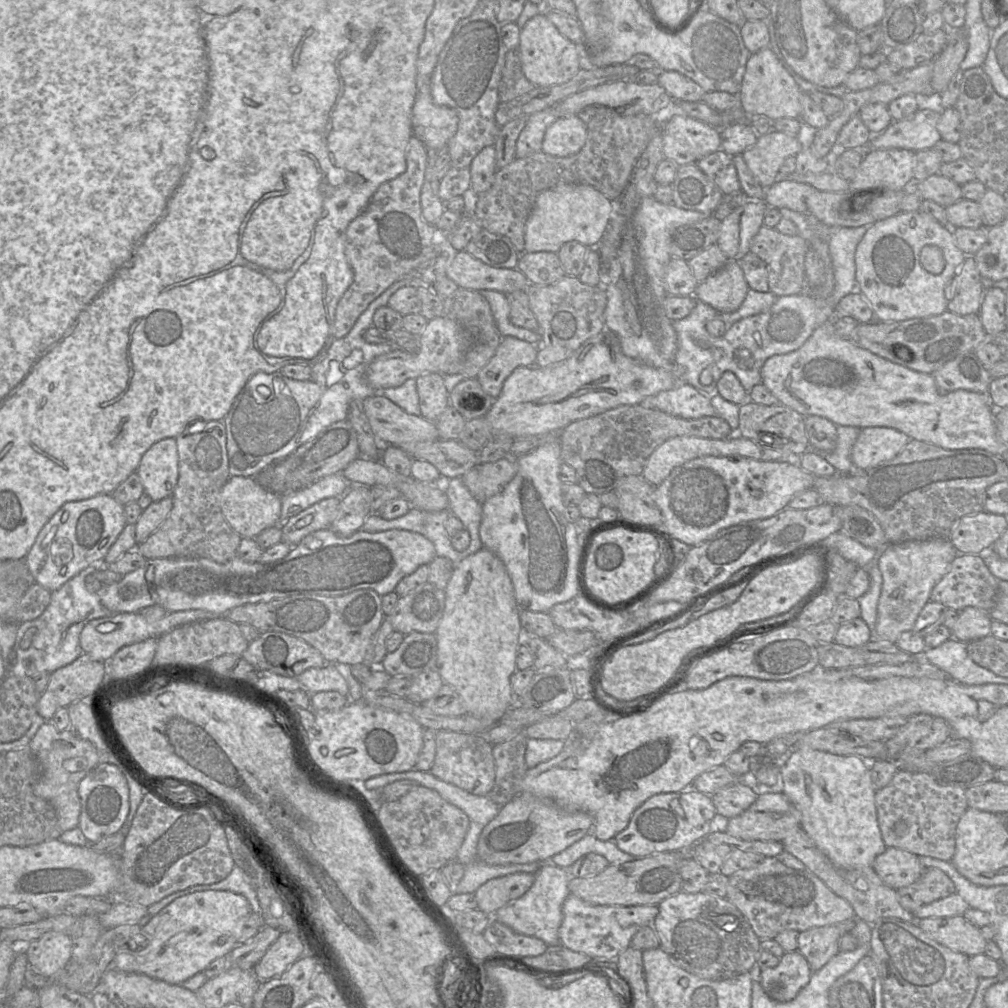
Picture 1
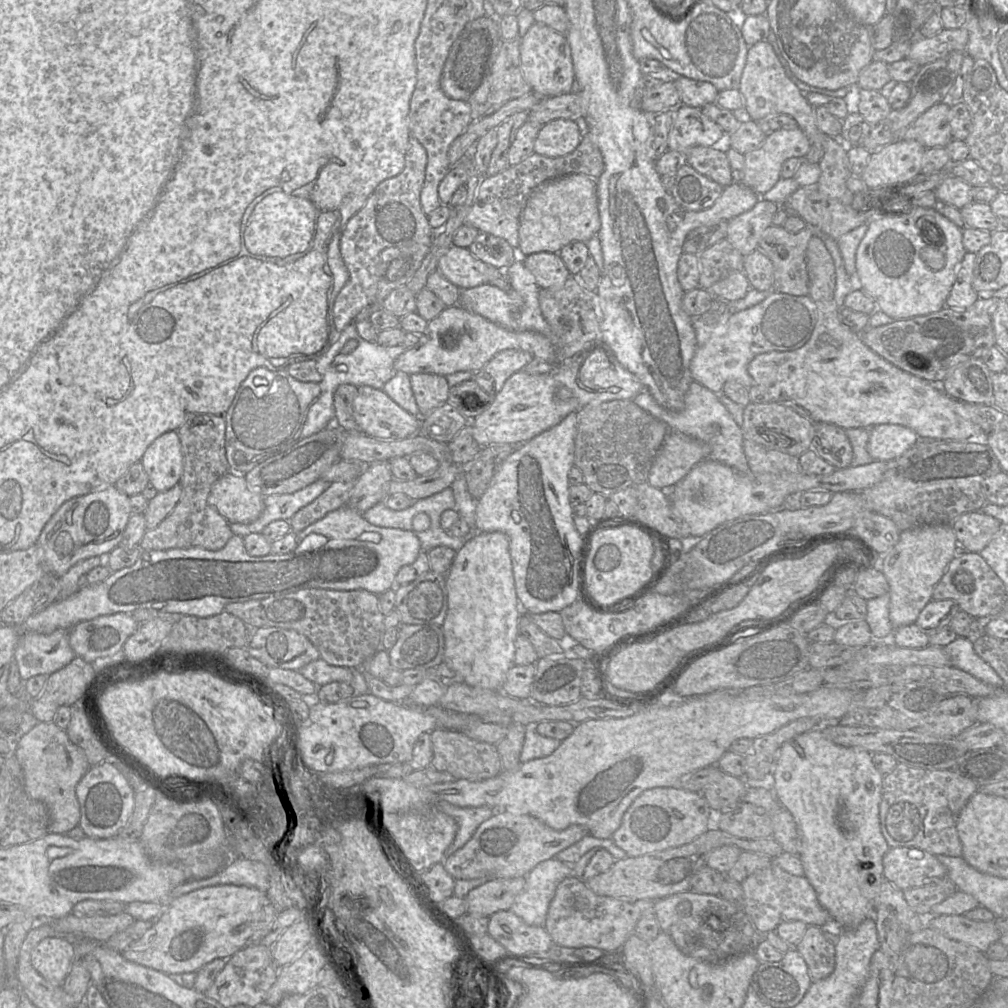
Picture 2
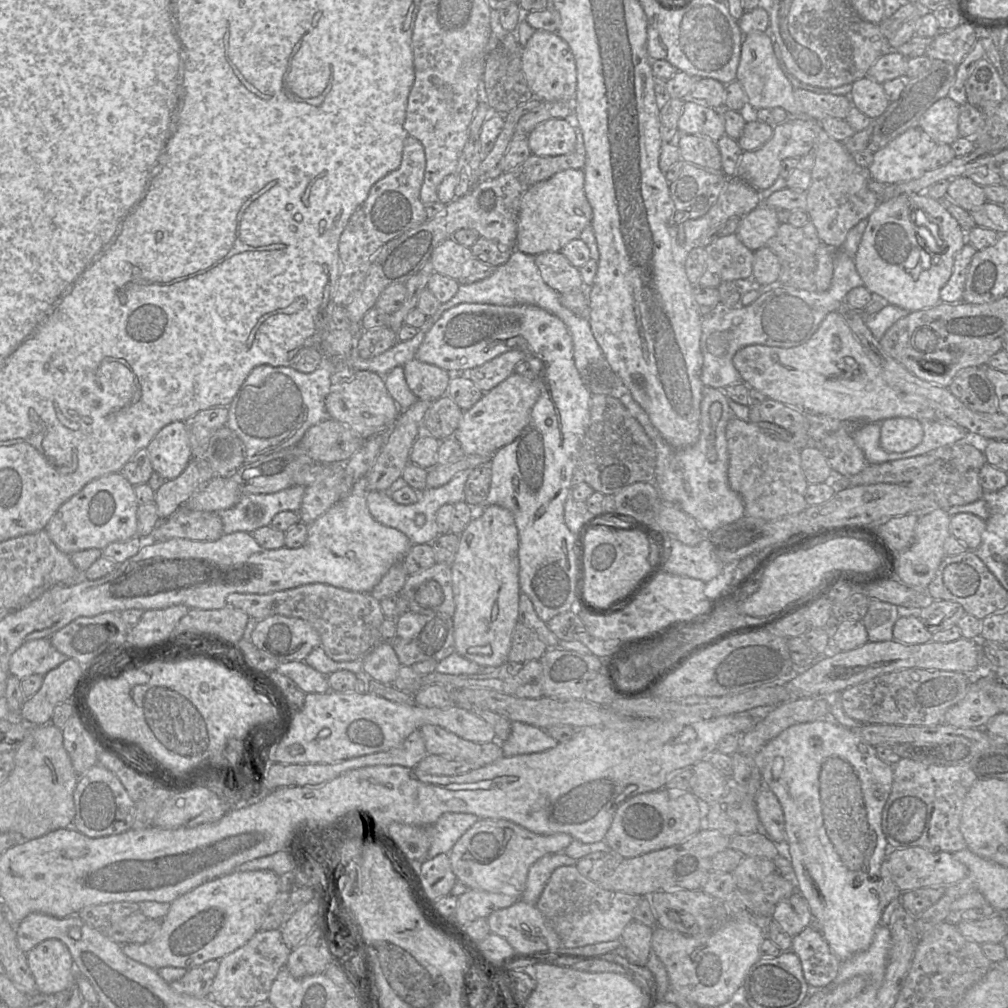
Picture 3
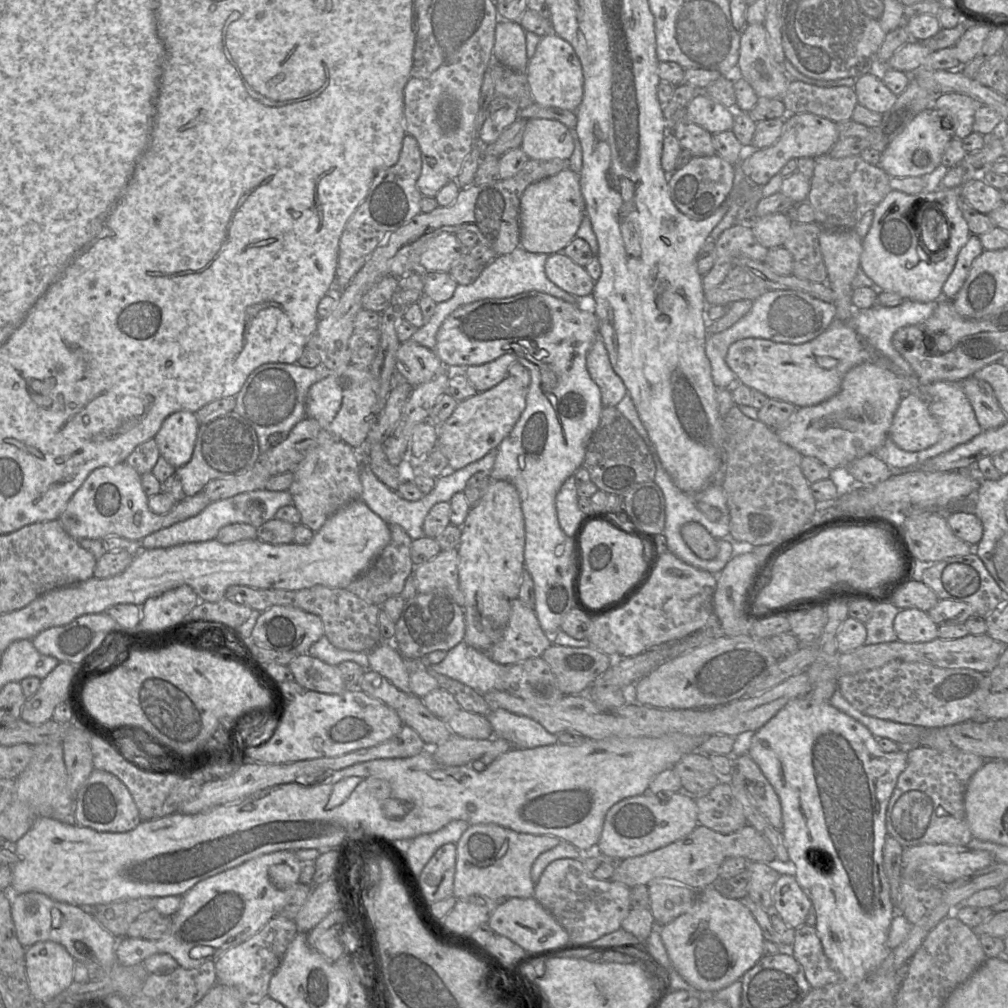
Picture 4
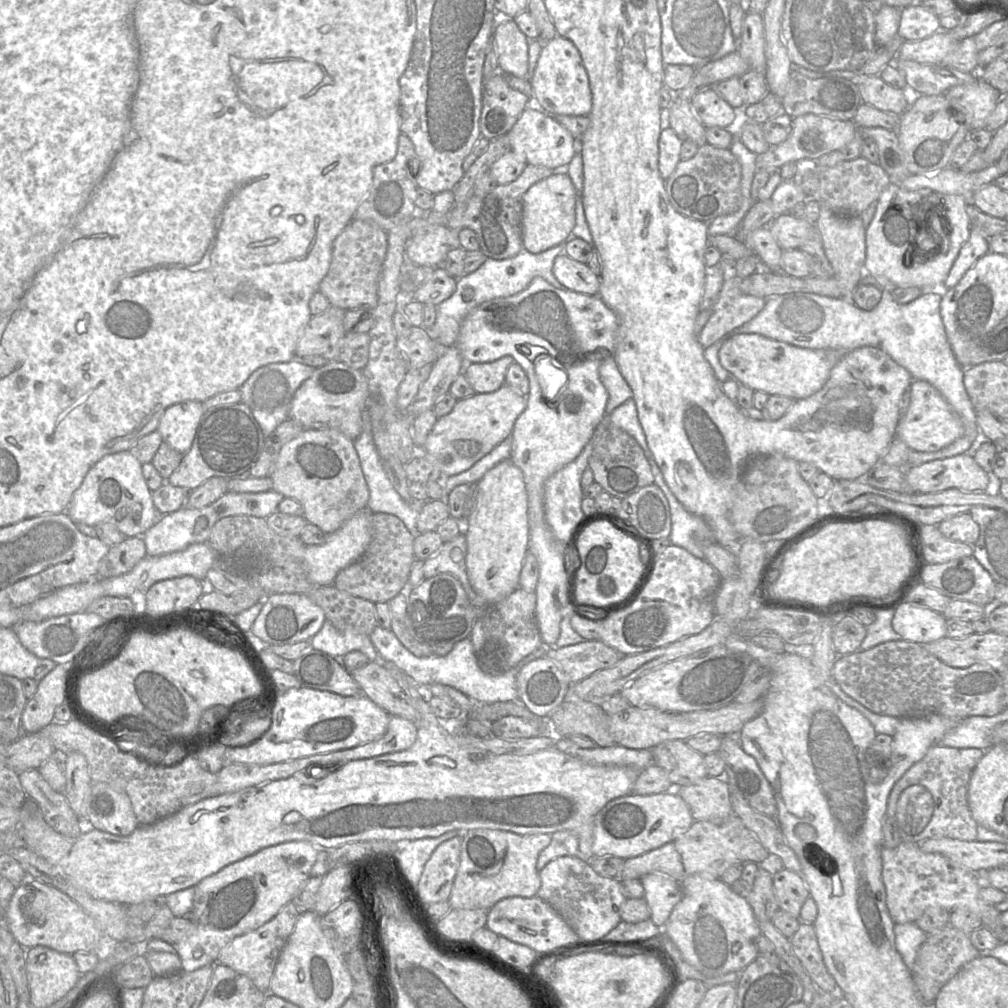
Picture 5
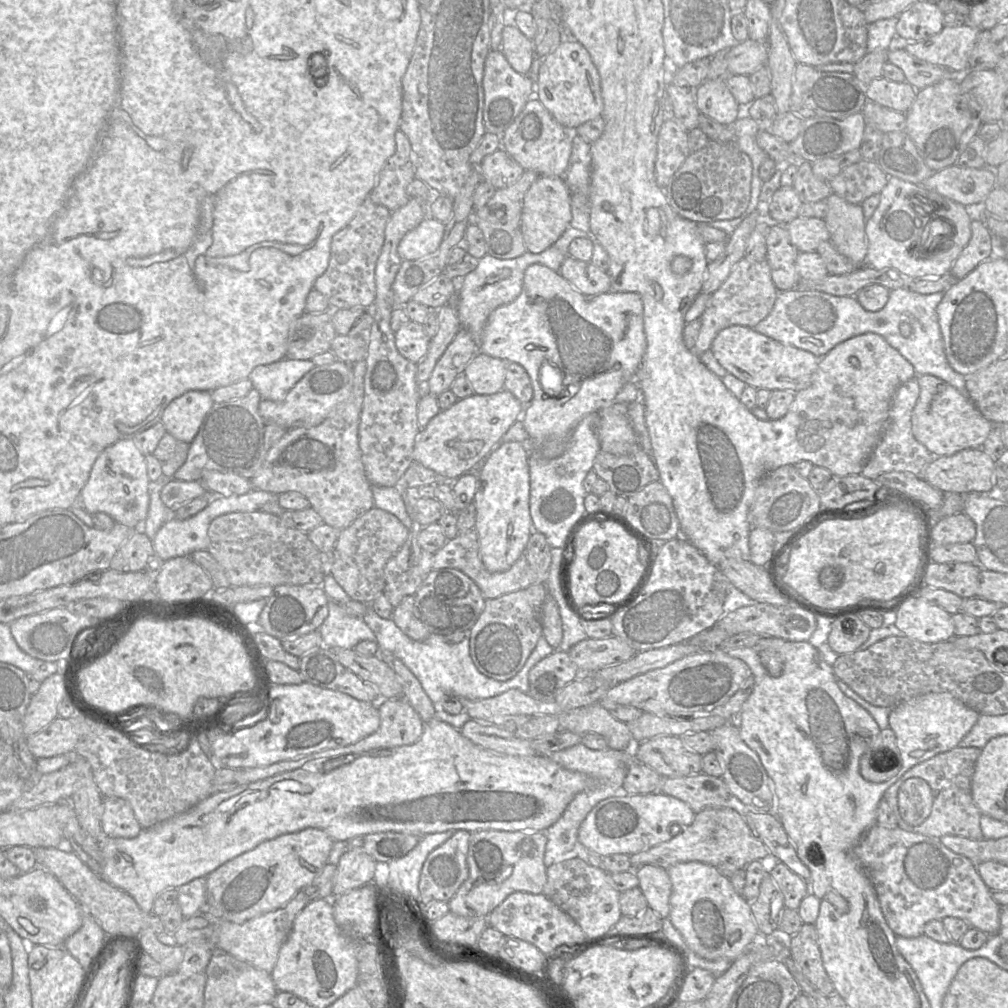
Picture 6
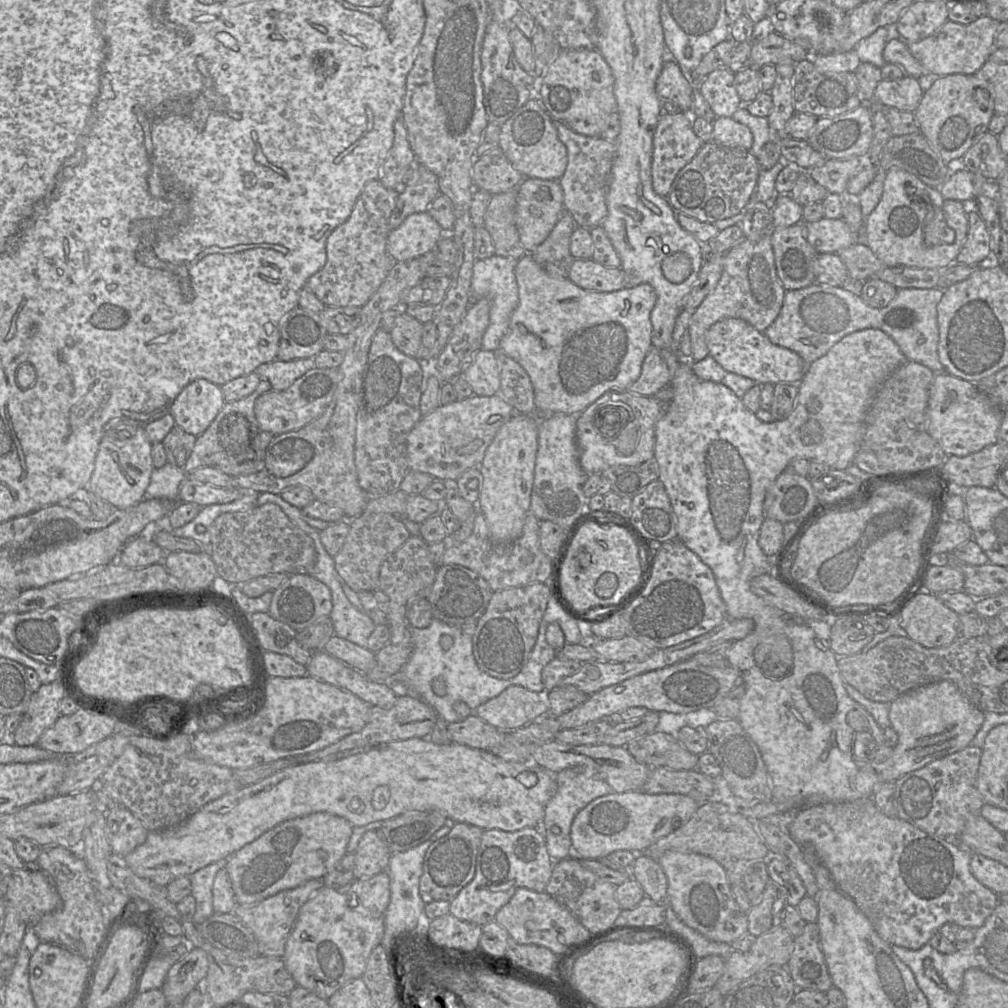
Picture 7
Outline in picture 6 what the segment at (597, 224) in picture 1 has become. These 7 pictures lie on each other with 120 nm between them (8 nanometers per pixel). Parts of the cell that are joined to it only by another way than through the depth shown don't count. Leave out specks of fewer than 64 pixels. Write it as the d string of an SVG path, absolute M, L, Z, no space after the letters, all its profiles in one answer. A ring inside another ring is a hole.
M540 176L524 196L521 231L528 252L538 254L554 244L572 220L571 192L563 177Z

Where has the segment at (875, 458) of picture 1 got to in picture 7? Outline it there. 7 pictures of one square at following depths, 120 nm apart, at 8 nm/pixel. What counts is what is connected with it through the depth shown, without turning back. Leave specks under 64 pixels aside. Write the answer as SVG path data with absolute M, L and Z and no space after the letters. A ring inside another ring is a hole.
M947 372L935 373L927 411L927 432L947 456L965 457L998 442L1004 410L978 387Z

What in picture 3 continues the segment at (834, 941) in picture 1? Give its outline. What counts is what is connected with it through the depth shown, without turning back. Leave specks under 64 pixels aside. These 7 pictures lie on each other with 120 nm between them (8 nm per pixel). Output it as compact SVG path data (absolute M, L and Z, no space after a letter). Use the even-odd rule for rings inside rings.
M807 926L792 938L792 951L800 958L804 978L811 989L825 988L836 978L841 961L814 927Z

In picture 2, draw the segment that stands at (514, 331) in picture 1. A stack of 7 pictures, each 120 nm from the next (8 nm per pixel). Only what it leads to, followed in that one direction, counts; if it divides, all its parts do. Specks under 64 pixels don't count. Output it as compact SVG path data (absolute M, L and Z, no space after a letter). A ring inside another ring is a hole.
M515 261L505 272L511 284L508 291L488 283L460 290L457 305L508 330L538 332L550 339L555 346L555 334L542 315L539 304L540 287L534 275L525 267L523 261Z

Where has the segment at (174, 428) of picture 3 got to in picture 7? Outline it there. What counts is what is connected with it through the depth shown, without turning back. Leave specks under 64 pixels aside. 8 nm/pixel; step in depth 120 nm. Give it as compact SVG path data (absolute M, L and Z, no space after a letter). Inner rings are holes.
M200 378L191 381L179 392L168 413L184 431L198 437L213 422L224 404L221 387Z

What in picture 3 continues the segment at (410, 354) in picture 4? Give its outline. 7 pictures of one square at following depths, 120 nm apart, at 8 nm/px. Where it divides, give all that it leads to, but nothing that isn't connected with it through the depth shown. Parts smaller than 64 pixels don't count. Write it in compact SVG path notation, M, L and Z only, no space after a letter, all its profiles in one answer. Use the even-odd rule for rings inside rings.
M415 358L406 362L403 369L407 385L418 399L433 402L446 394L448 371Z

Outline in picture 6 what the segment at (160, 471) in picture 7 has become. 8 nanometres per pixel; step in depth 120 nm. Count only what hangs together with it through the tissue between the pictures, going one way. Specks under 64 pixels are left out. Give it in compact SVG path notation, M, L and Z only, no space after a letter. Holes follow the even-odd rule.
M162 474L158 480L149 483L148 512L140 531L145 533L151 542L162 524L172 517L172 511L164 505L160 498L162 488L170 479L174 478L166 478Z

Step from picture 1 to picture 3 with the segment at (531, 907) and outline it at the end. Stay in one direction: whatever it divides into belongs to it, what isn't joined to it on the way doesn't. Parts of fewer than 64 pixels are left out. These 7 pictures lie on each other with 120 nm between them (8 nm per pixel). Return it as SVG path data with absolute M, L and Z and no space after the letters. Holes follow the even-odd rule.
M564 853L543 856L529 868L525 890L521 895L521 900L536 906L553 871L561 866L576 866L576 864L576 859Z

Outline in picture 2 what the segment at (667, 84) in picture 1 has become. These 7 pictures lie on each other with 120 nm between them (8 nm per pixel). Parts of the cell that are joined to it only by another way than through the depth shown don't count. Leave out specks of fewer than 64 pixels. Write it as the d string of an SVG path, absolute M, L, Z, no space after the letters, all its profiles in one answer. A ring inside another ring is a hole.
M672 75L680 95L680 105L702 108L715 103L719 91L706 81L689 79L681 75Z

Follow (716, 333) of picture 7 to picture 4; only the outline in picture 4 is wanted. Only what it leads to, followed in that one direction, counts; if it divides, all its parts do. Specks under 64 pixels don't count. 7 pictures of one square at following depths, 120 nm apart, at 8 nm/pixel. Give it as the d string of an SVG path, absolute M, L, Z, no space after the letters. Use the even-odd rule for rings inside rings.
M836 317L822 334L804 344L778 343L762 338L738 340L729 346L725 361L740 383L768 398L800 408L817 405L837 394L850 369L876 356L851 323Z

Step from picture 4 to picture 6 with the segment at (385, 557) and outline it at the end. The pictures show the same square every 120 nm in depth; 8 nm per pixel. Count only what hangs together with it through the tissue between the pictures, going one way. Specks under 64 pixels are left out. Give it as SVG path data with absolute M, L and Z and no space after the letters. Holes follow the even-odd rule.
M372 507L341 530L333 549L331 574L352 600L371 604L383 594L384 568L403 546L409 529L392 513Z

